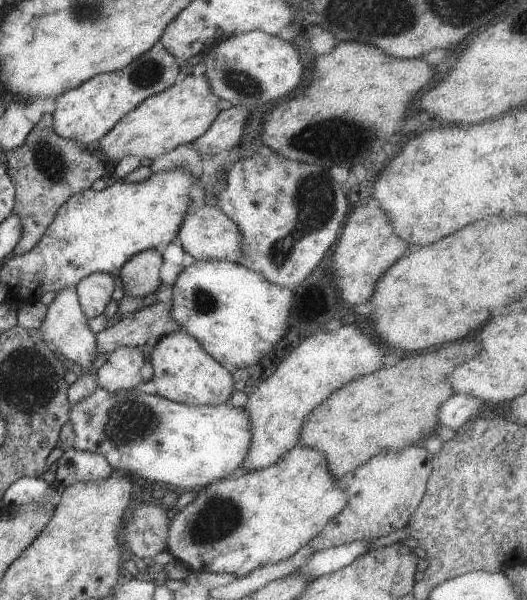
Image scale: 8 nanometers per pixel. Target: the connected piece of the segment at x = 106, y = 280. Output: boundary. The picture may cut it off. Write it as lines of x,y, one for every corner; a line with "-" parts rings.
91,273
84,276
75,286
78,303
86,318
101,315
110,301
113,277
109,273

